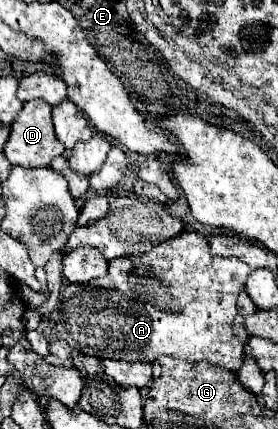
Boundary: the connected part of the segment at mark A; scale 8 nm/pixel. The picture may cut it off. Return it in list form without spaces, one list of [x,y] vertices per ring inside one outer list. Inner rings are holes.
[[[185,230],[181,232],[179,236],[175,238],[169,238],[157,246],[153,246],[151,252],[145,252],[145,254],[139,254],[139,256],[123,256],[123,258],[115,258],[109,262],[109,274],[103,276],[103,278],[95,278],[87,284],[67,284],[63,290],[61,290],[61,296],[59,296],[59,302],[55,306],[55,310],[51,312],[51,320],[55,322],[55,332],[61,340],[71,340],[67,344],[71,344],[73,348],[77,348],[79,352],[83,354],[89,354],[89,356],[97,356],[97,358],[115,358],[115,360],[139,360],[139,362],[153,362],[157,356],[175,356],[175,358],[181,358],[181,360],[207,360],[215,366],[221,366],[225,370],[231,370],[231,372],[237,372],[243,364],[243,358],[245,358],[245,352],[243,352],[243,344],[239,342],[239,338],[235,336],[233,332],[233,320],[237,316],[237,296],[239,296],[239,290],[245,286],[245,280],[249,276],[251,268],[241,262],[241,260],[235,260],[235,258],[219,258],[219,256],[211,256],[209,252],[209,242],[203,234],[195,232],[195,230]]]

